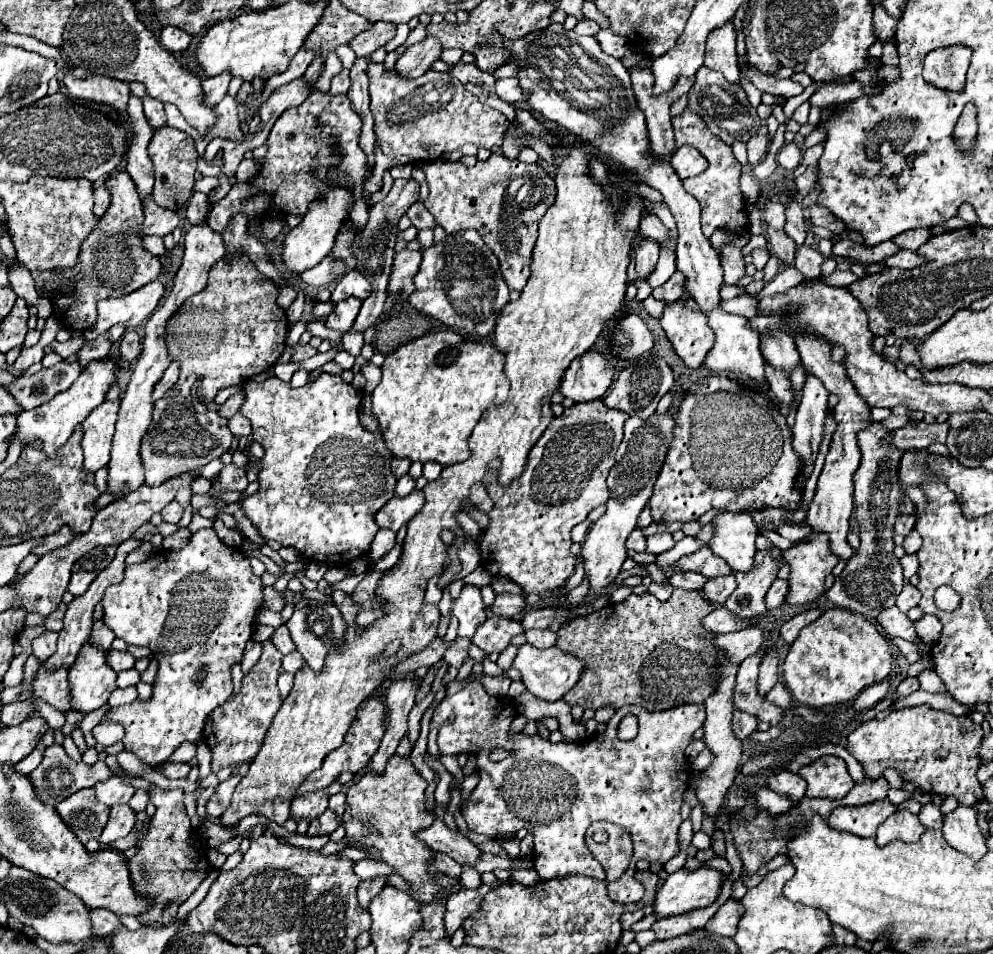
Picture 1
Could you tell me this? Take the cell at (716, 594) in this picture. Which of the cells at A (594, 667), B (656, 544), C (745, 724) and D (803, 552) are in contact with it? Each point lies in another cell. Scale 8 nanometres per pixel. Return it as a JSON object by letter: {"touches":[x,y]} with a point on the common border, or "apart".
{"A":{"touches":[707,599]},"B":"apart","C":"apart","D":"apart"}

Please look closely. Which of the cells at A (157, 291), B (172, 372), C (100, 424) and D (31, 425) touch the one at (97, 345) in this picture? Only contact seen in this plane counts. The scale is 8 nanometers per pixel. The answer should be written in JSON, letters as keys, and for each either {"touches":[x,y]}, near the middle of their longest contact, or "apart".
{"A":{"touches":[97,335]},"B":"apart","C":"apart","D":{"touches":[92,360]}}

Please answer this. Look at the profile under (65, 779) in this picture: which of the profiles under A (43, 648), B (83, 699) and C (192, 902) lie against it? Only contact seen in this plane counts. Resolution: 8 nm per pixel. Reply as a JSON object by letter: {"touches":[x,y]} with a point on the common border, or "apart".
{"A":"apart","B":"apart","C":"apart"}

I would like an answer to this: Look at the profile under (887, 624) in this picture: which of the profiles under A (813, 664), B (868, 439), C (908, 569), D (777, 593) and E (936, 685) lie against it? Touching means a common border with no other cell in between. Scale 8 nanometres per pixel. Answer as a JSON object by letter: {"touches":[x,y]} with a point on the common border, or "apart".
{"A":{"touches":[878,627]},"B":{"touches":[882,610]},"C":"apart","D":"apart","E":"apart"}

